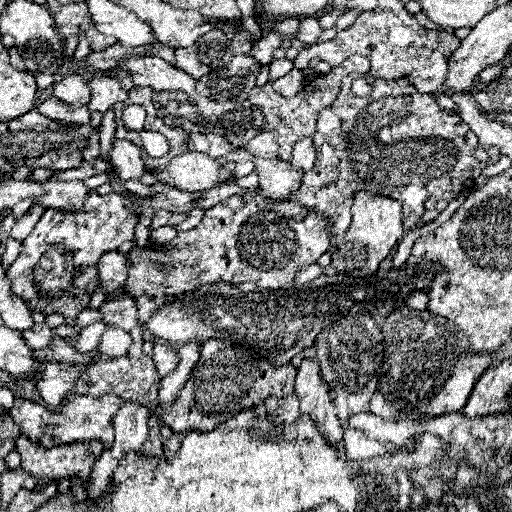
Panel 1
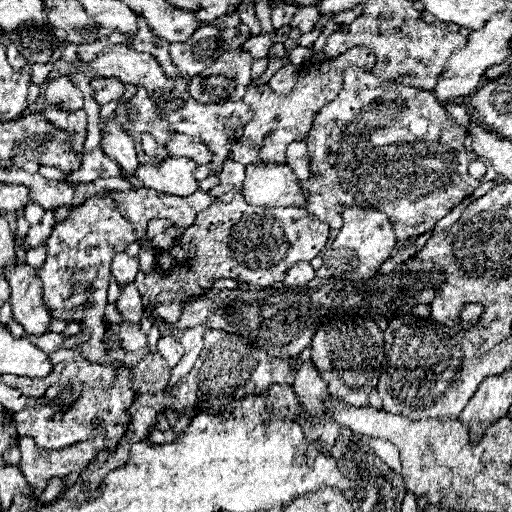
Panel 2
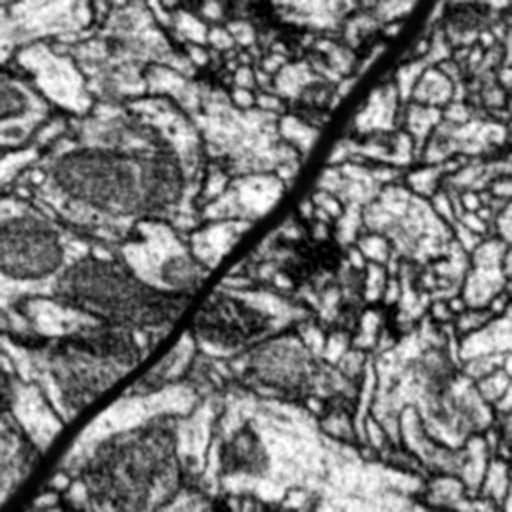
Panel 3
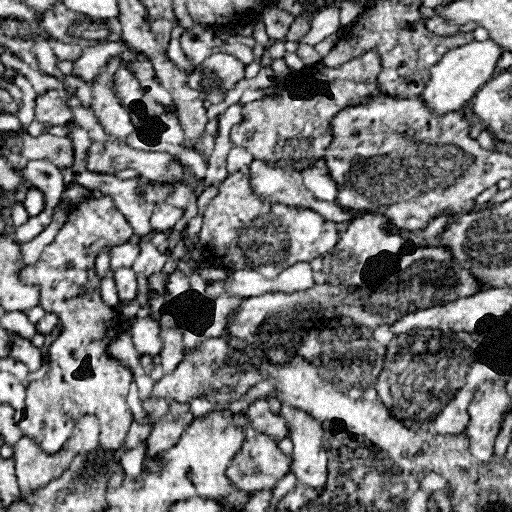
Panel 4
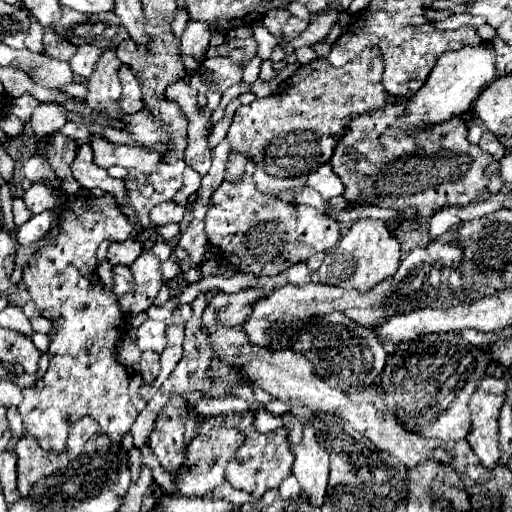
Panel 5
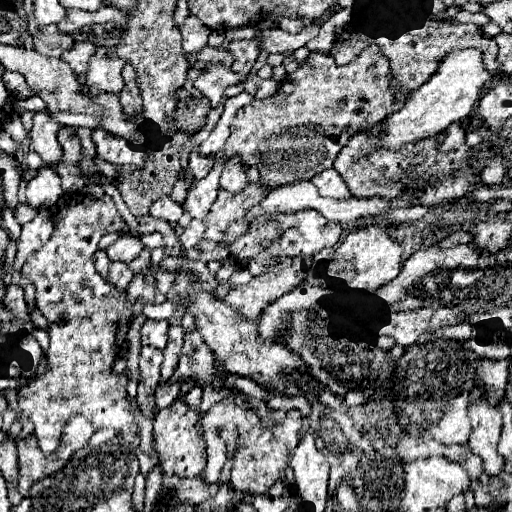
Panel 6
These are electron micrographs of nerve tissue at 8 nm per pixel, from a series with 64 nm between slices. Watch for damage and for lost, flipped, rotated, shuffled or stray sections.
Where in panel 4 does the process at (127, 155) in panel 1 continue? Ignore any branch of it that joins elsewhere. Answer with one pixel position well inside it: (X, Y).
(115, 121)

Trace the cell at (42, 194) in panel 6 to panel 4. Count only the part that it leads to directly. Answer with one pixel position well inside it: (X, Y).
(35, 200)

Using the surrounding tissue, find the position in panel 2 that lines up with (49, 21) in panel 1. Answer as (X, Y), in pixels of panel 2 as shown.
(44, 9)

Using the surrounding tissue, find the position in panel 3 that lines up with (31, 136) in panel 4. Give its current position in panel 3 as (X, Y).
(467, 126)

